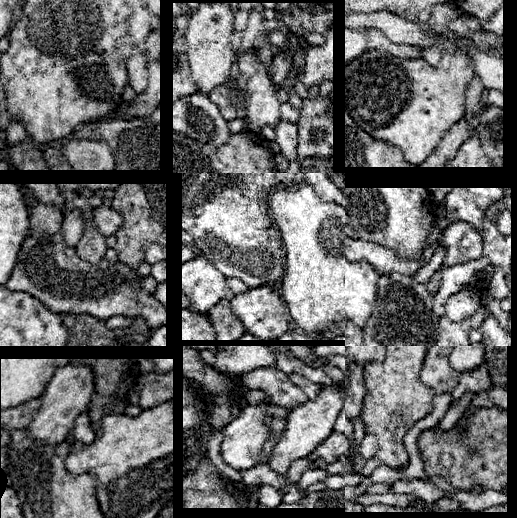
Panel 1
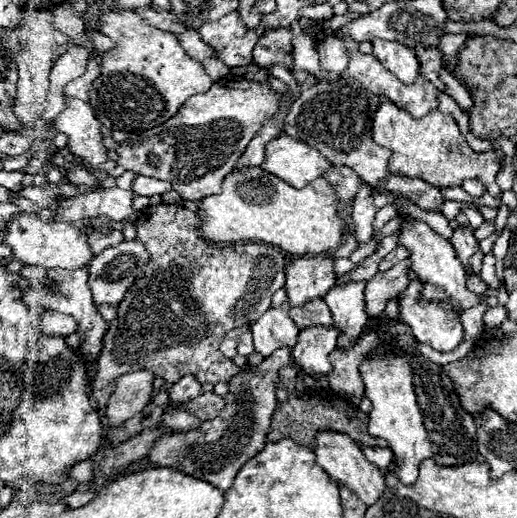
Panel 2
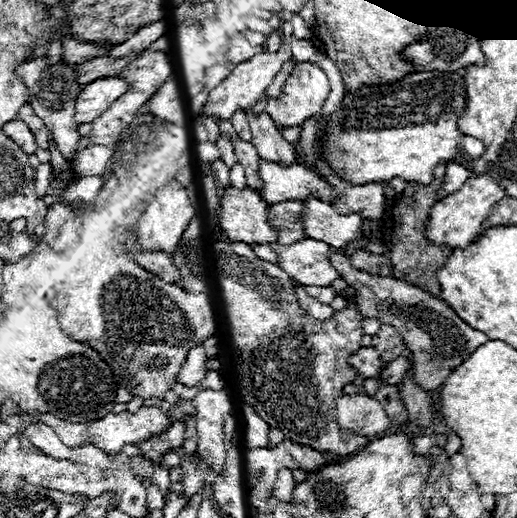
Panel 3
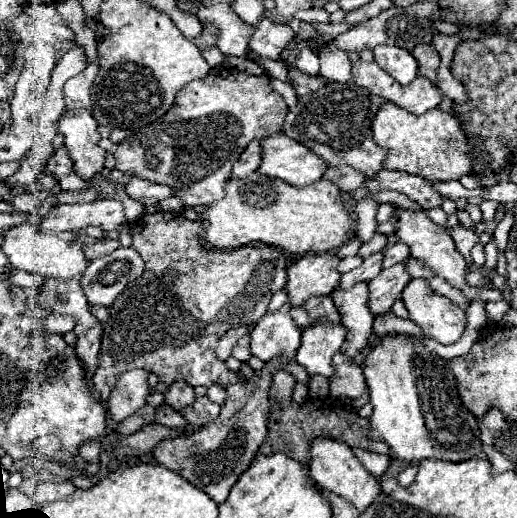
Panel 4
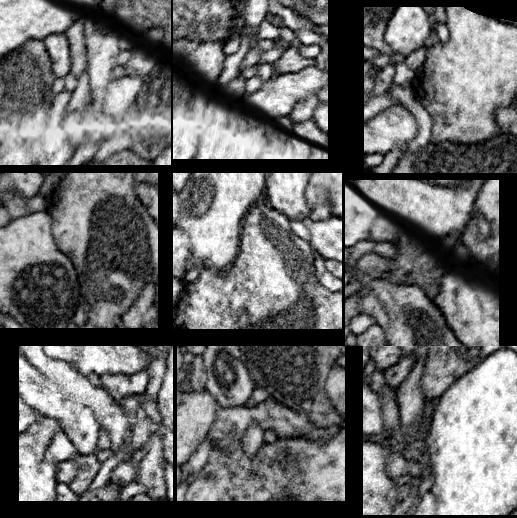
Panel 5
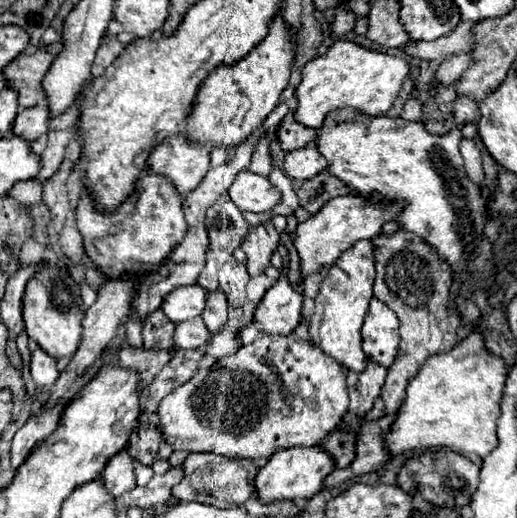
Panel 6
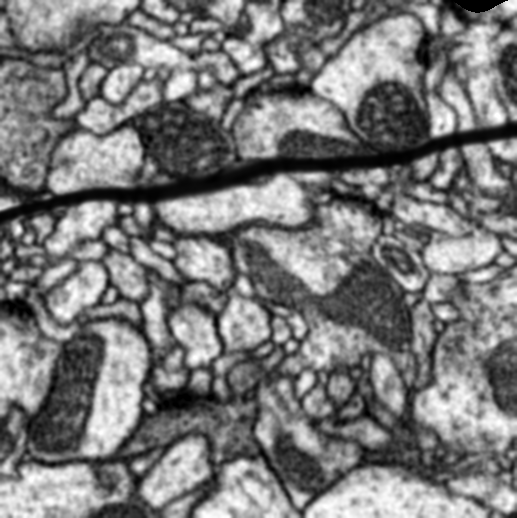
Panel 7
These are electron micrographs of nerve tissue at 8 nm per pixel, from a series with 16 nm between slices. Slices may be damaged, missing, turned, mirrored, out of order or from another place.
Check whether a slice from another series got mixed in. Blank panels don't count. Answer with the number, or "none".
6

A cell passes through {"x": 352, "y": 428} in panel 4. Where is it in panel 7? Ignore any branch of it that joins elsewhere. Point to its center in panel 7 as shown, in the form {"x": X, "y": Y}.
{"x": 230, "y": 428}

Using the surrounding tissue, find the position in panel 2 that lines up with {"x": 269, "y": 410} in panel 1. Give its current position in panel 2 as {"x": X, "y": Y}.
{"x": 411, "y": 296}

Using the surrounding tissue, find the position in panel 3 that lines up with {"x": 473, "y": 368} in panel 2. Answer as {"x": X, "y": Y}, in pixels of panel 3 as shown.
{"x": 348, "y": 59}

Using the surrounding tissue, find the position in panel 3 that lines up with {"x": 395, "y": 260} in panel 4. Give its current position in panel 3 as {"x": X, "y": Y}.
{"x": 247, "y": 128}

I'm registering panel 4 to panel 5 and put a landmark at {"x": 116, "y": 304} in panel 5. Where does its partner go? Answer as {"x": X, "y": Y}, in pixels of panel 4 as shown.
{"x": 144, "y": 165}

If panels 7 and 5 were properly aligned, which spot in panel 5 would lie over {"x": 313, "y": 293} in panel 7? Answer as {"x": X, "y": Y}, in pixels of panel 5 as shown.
{"x": 296, "y": 289}

